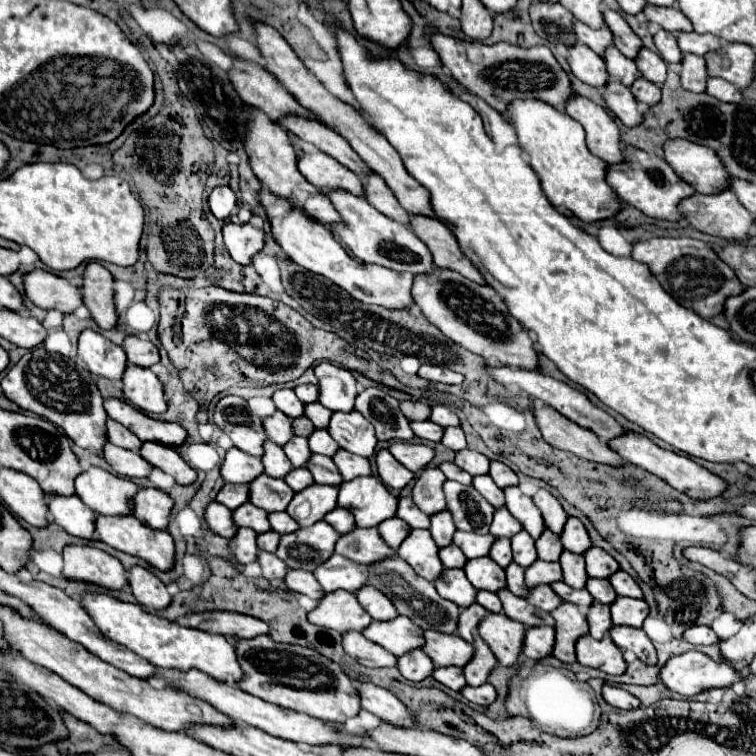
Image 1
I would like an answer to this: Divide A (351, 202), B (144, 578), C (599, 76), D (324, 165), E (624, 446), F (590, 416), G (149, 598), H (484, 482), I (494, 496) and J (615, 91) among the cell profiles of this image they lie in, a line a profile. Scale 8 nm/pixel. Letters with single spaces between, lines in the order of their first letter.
A
B G
C
D
E
F
H I
J

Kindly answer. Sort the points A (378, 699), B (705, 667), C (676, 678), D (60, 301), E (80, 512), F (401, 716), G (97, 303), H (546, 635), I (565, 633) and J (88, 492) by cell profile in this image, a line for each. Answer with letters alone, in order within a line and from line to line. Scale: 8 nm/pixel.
A F
B C
D
E
G
H
I
J

